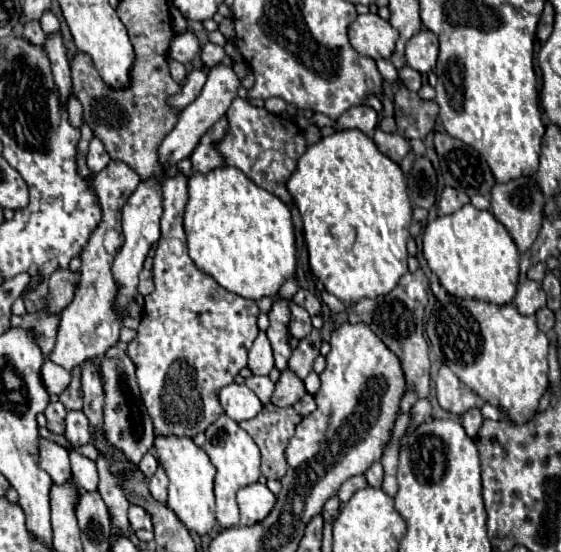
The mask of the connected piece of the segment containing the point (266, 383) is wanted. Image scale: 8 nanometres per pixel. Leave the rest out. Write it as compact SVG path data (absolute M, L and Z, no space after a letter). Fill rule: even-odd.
M252 376L246 380L246 386L254 390L254 394L260 398L263 405L270 402L270 396L274 392L274 382L268 376Z

